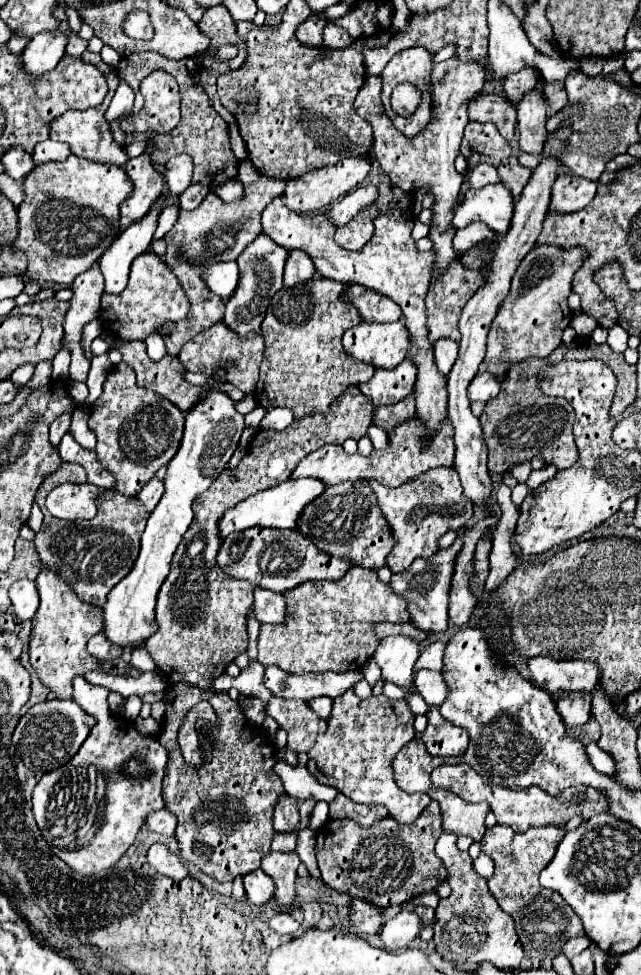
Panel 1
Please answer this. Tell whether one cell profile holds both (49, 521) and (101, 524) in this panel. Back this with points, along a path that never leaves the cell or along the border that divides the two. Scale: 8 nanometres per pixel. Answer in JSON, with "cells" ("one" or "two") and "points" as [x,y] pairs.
{"cells":"one","points":[[76,532]]}

